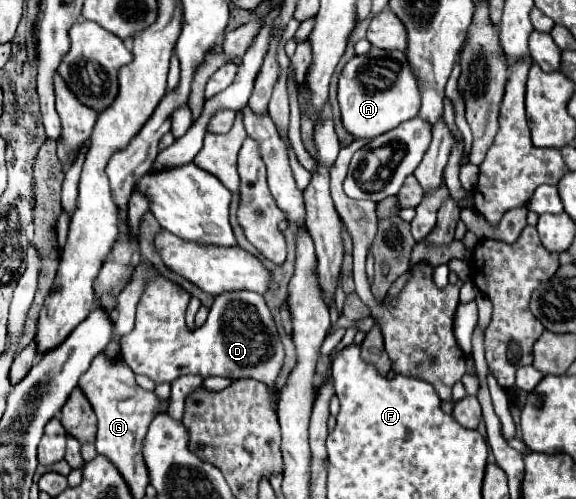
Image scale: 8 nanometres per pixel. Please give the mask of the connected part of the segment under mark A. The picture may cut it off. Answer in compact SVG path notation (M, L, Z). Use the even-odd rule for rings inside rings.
M372 47L366 55L352 57L338 77L338 105L342 125L354 139L374 139L396 129L396 125L414 119L418 115L418 81L414 81L414 73L410 73L410 65L406 65L406 55L402 51L384 51Z

